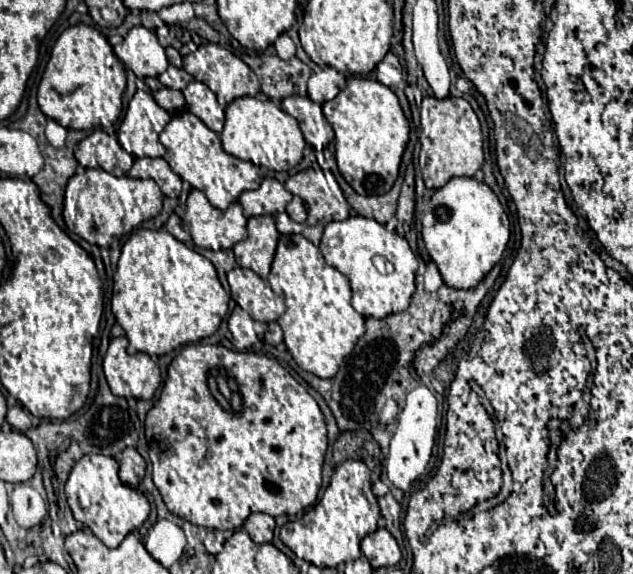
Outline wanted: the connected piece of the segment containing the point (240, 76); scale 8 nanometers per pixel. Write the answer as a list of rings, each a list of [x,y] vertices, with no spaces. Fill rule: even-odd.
[[[217,43],[199,45],[199,49],[195,53],[189,53],[187,57],[183,57],[183,63],[185,63],[185,71],[189,71],[197,81],[205,83],[217,95],[217,101],[221,107],[227,107],[237,97],[245,97],[245,95],[253,97],[261,91],[257,75],[239,57],[235,57],[231,51],[219,47]]]

